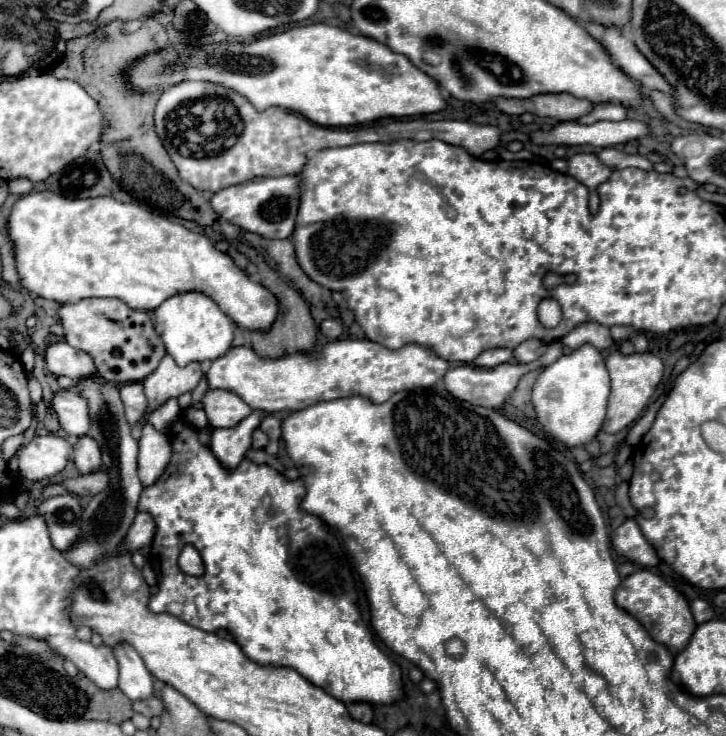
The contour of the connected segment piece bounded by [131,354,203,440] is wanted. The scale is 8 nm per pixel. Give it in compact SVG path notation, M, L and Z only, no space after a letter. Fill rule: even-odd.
M167 354L163 358L163 362L159 364L157 372L151 374L151 378L143 380L143 388L145 388L145 396L149 400L149 408L147 408L143 420L137 422L135 426L131 426L133 438L139 440L141 428L143 428L143 424L147 424L147 418L151 416L153 410L163 406L171 398L177 398L177 396L181 396L185 392L193 392L201 378L203 378L203 364L191 362L191 366L181 368Z

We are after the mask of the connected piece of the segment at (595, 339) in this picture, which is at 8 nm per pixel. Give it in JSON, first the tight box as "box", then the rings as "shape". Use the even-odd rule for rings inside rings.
{"box":[561,322,615,350],"shape":[[[587,322],[587,324],[577,326],[567,336],[563,336],[561,342],[565,346],[569,346],[571,350],[577,350],[583,344],[591,344],[597,350],[611,350],[615,346],[615,340],[611,338],[609,328],[605,328],[601,324],[595,324],[595,322]]]}

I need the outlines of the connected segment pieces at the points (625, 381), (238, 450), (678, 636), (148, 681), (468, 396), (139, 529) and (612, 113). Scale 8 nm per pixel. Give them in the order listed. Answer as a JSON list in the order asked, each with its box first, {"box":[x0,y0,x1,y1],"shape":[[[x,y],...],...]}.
[{"box":[603,352,663,434],"shape":[[[611,352],[607,356],[607,370],[611,376],[611,394],[607,404],[607,418],[603,424],[603,430],[609,434],[615,434],[629,424],[633,424],[641,412],[645,410],[647,402],[651,400],[657,384],[663,378],[663,362],[653,354],[631,354],[623,356],[621,352]]]},{"box":[209,410,261,470],"shape":[[[255,410],[251,416],[239,422],[239,426],[215,428],[211,432],[209,448],[227,470],[235,470],[241,464],[245,452],[251,448],[251,434],[259,424],[261,424],[261,412]]]},{"box":[615,570,697,654],"shape":[[[637,570],[635,574],[623,578],[621,586],[615,592],[615,602],[619,608],[637,618],[651,634],[651,638],[655,638],[655,642],[665,644],[673,654],[681,652],[687,646],[693,630],[697,628],[685,596],[649,570]]]},{"box":[113,644,153,702],"shape":[[[119,644],[113,652],[119,662],[119,690],[133,702],[153,698],[153,678],[141,656],[129,644]]]},{"box":[443,362,527,408],"shape":[[[505,362],[499,364],[495,368],[477,368],[477,366],[469,366],[469,364],[461,364],[455,368],[449,368],[447,374],[443,376],[443,386],[449,394],[453,394],[459,400],[471,402],[475,406],[485,406],[485,408],[499,408],[505,398],[515,390],[519,378],[527,372],[527,366],[519,366],[513,362]]]},{"box":[123,512,156,552],"shape":[[[139,512],[131,526],[131,534],[127,534],[127,542],[123,542],[123,548],[135,552],[135,550],[141,550],[143,546],[149,546],[156,530],[153,516],[149,512]]]},{"box":[577,104,627,124],"shape":[[[603,104],[603,106],[595,106],[591,114],[579,118],[577,122],[583,124],[591,124],[591,122],[599,122],[599,120],[625,120],[627,118],[627,108],[621,104]]]}]

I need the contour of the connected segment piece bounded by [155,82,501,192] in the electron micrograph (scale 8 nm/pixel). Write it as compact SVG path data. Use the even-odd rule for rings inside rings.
M181 82L171 88L167 88L157 104L155 110L155 126L157 134L163 140L165 150L171 154L173 164L177 166L179 176L195 186L197 190L207 190L207 192L219 192L229 186L237 184L247 184L253 178L259 176L285 176L285 174L299 174L305 164L307 164L307 154L319 152L325 148L341 148L341 146L353 146L361 142L395 142L395 140L443 140L453 146L465 148L471 156L479 158L487 150L493 150L499 146L499 130L493 126L477 126L473 122L463 122L463 120L405 120L405 122L393 122L391 126L369 126L369 128L325 128L319 124L313 124L305 116L297 112L289 112L277 106L271 106L263 112L255 110L253 104L239 92L215 84L215 82Z

